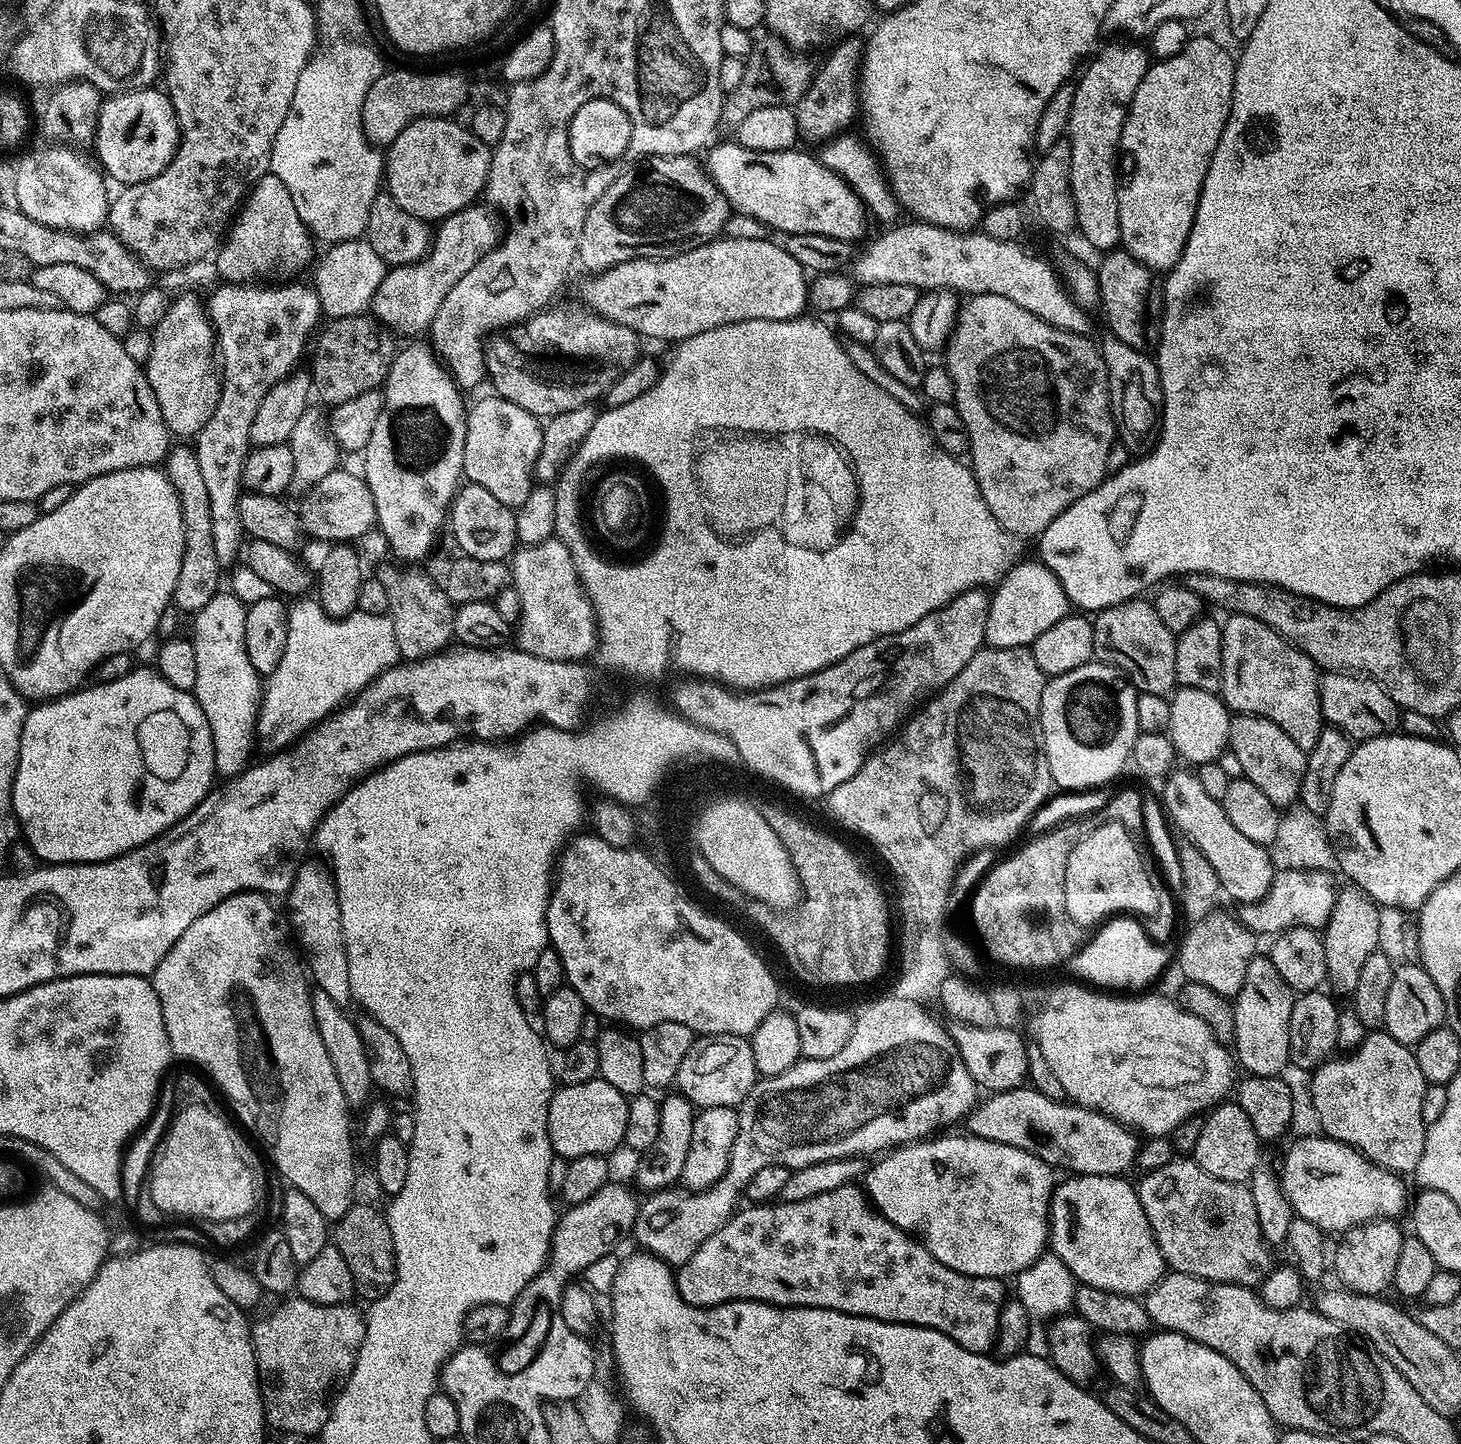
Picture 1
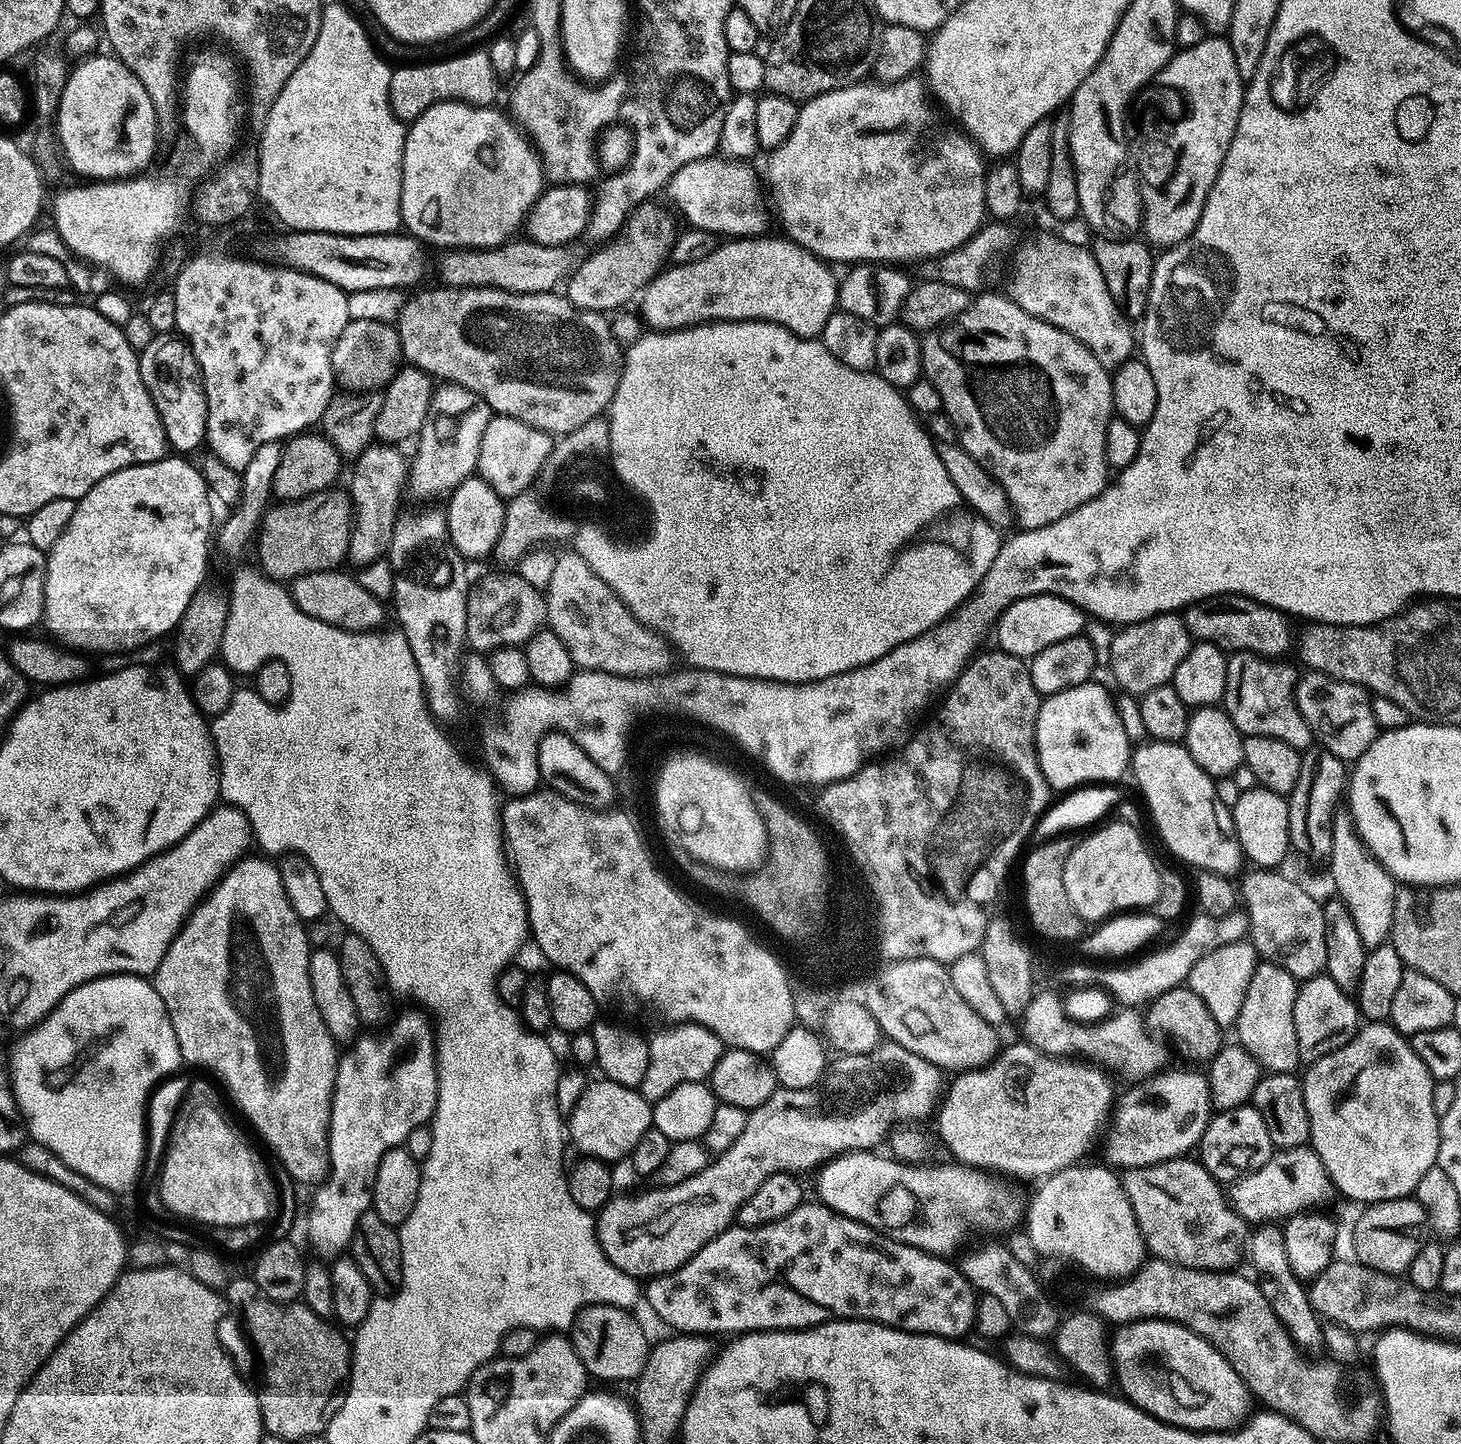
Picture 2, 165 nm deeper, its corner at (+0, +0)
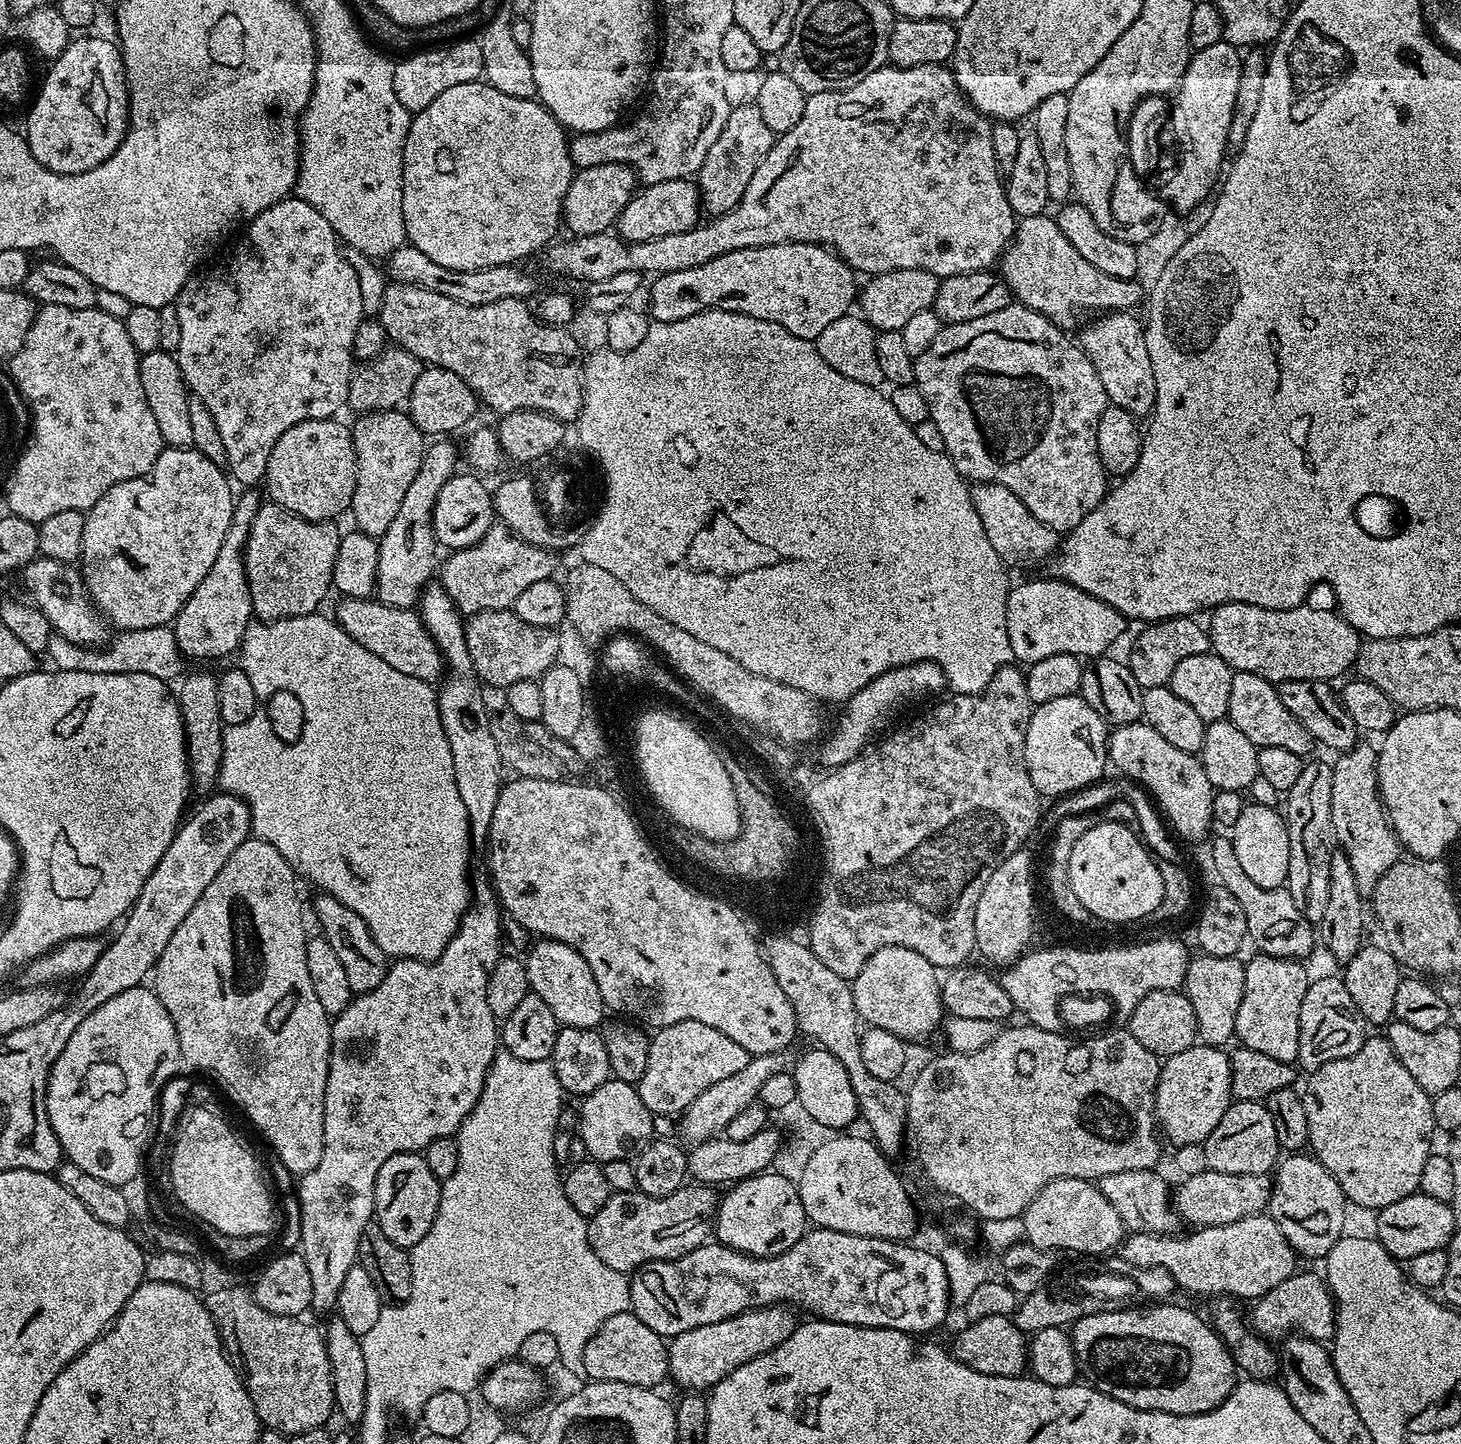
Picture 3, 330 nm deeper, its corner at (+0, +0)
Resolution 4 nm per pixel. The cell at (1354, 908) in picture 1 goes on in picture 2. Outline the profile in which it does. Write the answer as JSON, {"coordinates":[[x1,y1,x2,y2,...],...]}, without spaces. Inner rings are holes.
{"coordinates":[[1337,811,1332,817,1332,845,1327,864,1328,872,1332,875,1332,884,1336,887,1335,895,1349,911,1354,930,1358,932,1358,938,1364,943,1365,949,1371,950,1385,943,1394,922,1398,884,1360,841,1360,835,1347,811]]}

